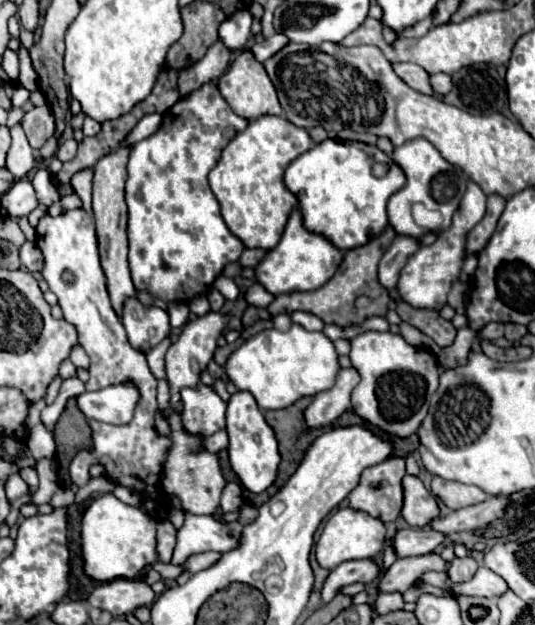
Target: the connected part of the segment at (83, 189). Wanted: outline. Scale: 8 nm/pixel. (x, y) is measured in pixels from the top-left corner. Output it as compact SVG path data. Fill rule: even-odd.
M93 169L79 171L71 179L71 185L83 203L81 209L85 209L87 213L91 213L91 179L93 179Z

